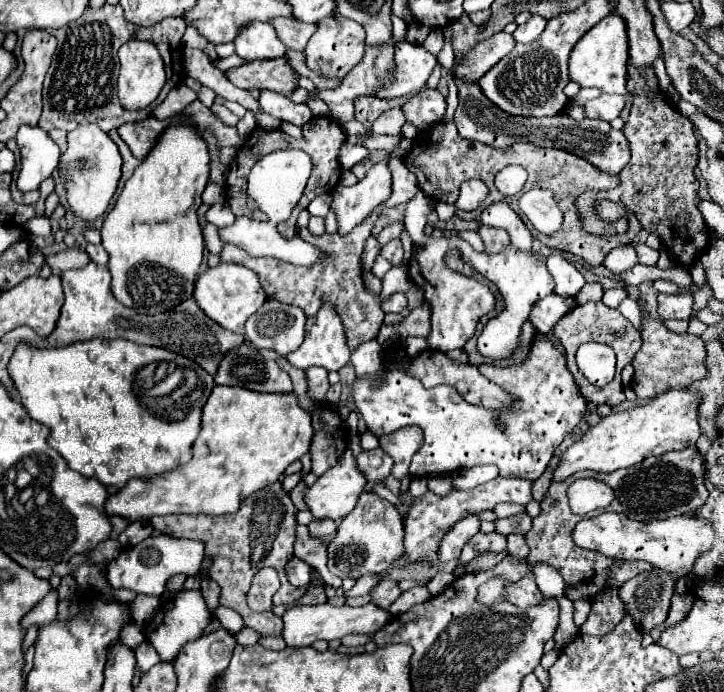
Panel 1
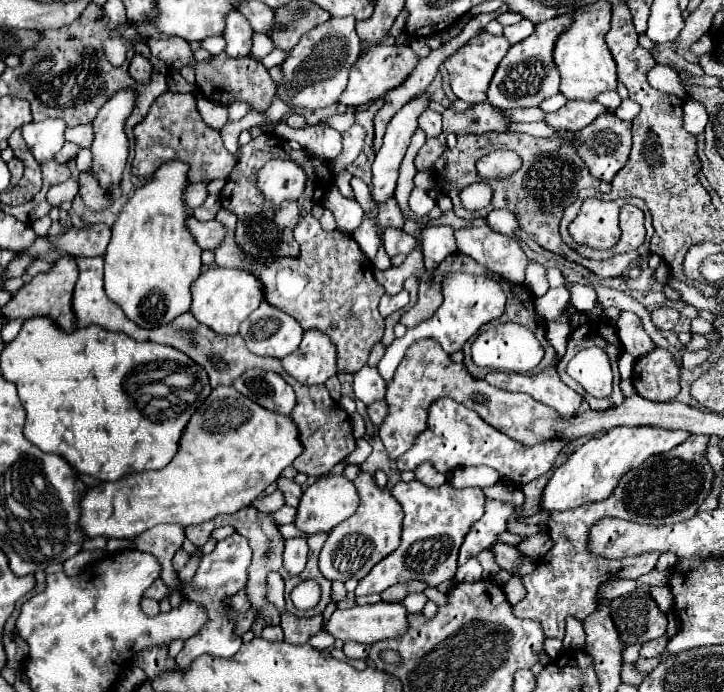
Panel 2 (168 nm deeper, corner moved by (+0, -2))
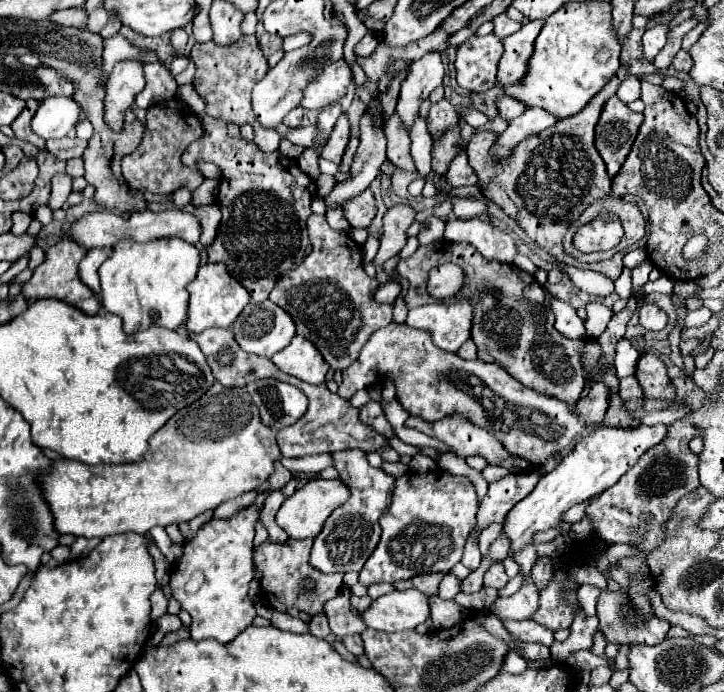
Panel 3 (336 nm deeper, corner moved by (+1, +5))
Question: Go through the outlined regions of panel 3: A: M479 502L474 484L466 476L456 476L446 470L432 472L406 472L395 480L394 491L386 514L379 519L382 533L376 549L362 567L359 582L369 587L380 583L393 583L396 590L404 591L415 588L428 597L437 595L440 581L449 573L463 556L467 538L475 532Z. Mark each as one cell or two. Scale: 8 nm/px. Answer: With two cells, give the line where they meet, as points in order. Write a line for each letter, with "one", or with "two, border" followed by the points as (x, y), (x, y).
A: two, border (444, 573), (442, 571), (421, 573), (407, 579), (392, 582)

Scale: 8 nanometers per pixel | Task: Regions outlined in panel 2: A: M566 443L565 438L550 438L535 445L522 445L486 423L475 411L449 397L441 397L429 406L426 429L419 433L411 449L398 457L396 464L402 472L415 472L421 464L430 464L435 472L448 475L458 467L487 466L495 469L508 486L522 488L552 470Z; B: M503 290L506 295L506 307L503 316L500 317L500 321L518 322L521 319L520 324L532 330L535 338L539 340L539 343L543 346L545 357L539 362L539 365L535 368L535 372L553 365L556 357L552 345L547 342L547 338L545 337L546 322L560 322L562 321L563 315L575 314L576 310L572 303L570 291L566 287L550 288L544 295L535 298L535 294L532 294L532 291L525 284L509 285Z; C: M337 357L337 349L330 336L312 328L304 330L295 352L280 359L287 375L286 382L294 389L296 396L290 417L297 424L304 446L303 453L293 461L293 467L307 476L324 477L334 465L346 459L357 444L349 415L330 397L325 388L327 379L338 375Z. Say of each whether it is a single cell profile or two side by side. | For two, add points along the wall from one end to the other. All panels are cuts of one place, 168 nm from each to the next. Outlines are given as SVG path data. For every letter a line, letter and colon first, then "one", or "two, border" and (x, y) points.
A: one
B: two, border (536, 298), (533, 301), (534, 310), (546, 321)
C: two, border (287, 377), (290, 375), (294, 376), (303, 384), (324, 384)

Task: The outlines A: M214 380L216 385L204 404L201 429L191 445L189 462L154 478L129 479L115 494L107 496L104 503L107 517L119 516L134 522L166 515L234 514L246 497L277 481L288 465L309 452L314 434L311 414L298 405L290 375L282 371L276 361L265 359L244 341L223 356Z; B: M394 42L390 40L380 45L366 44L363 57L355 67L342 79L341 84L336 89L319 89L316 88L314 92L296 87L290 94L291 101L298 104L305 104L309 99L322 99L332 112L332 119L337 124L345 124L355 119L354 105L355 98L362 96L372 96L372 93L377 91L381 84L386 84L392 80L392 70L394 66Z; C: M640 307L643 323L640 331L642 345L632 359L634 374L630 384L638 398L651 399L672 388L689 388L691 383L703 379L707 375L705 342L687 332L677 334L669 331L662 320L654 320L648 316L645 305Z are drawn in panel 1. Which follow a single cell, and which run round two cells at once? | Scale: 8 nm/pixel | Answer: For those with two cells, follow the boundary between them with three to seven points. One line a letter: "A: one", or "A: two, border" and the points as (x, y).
A: two, border (216, 384), (249, 388), (256, 392), (292, 392)
B: one
C: one

